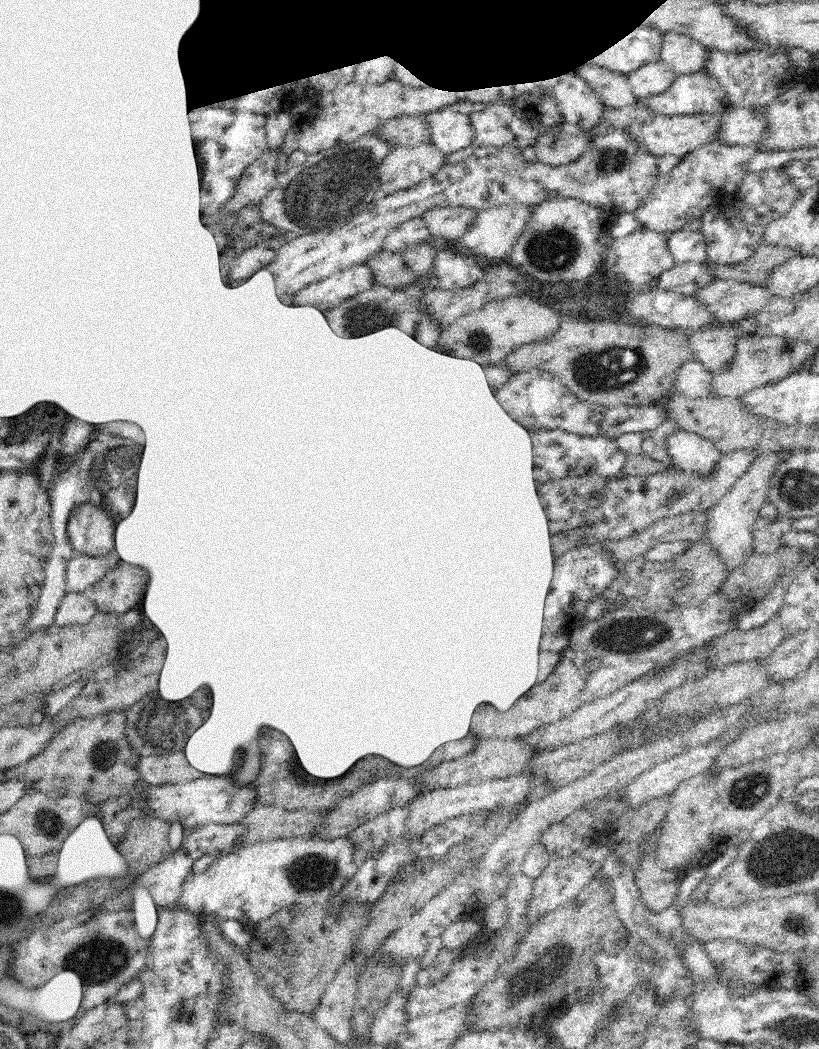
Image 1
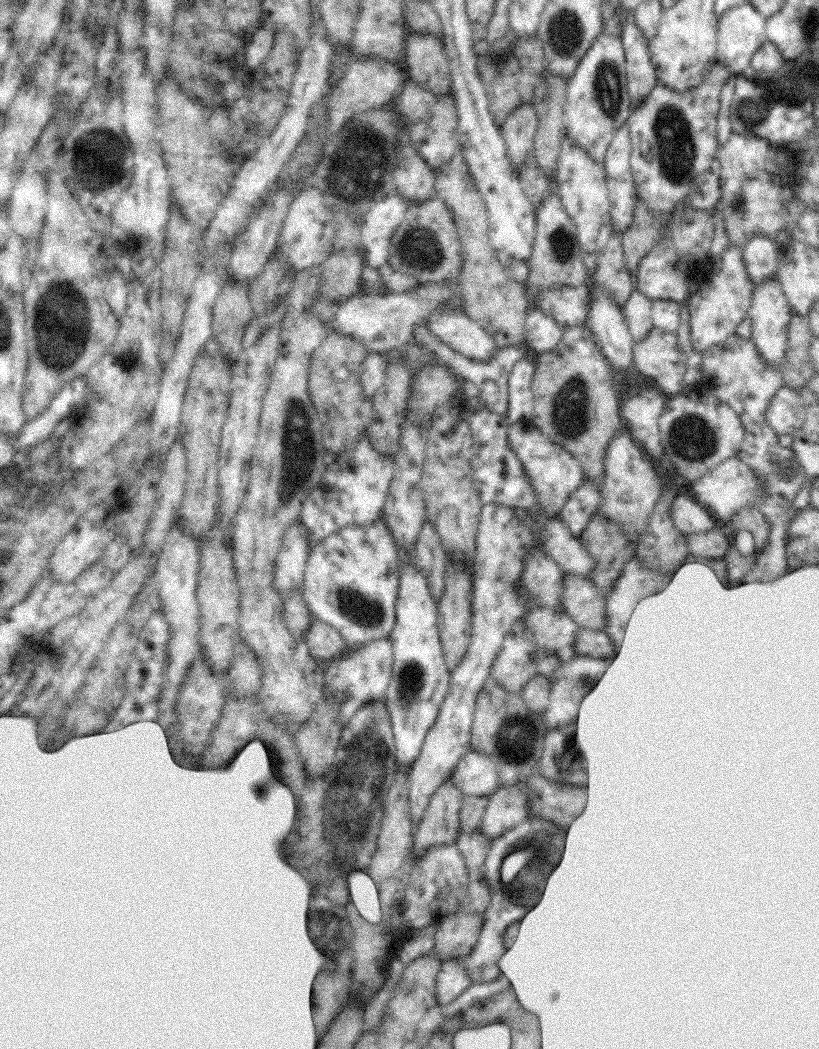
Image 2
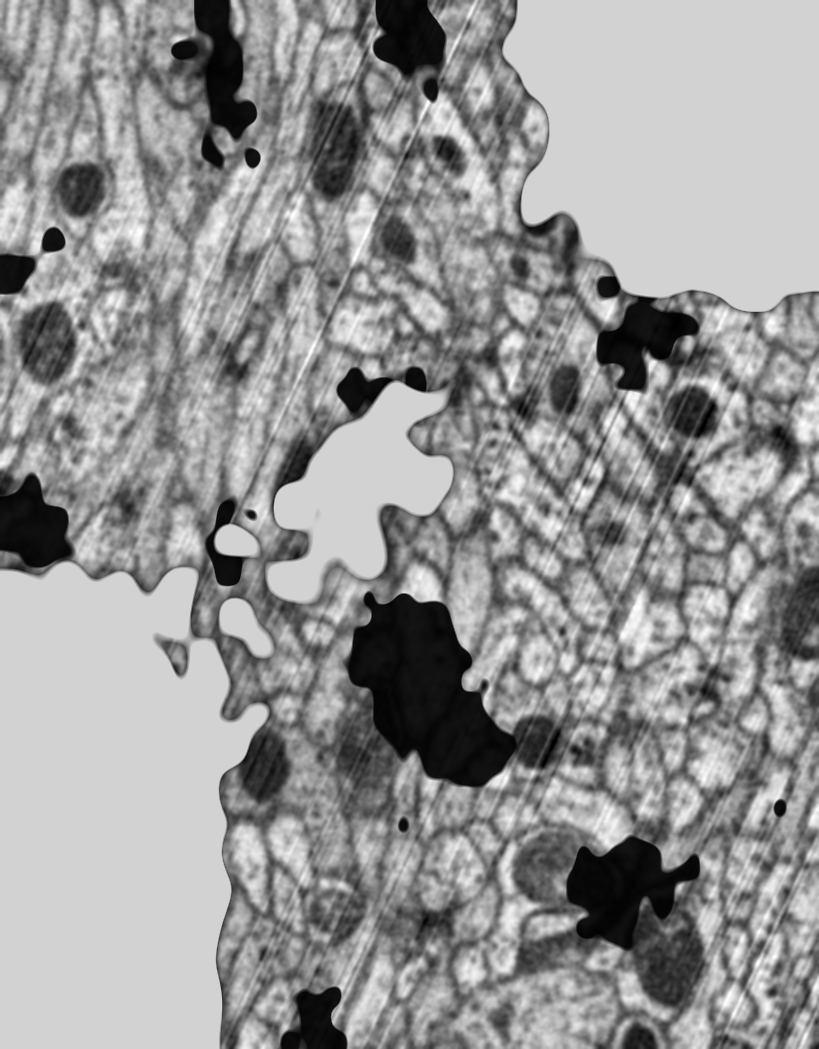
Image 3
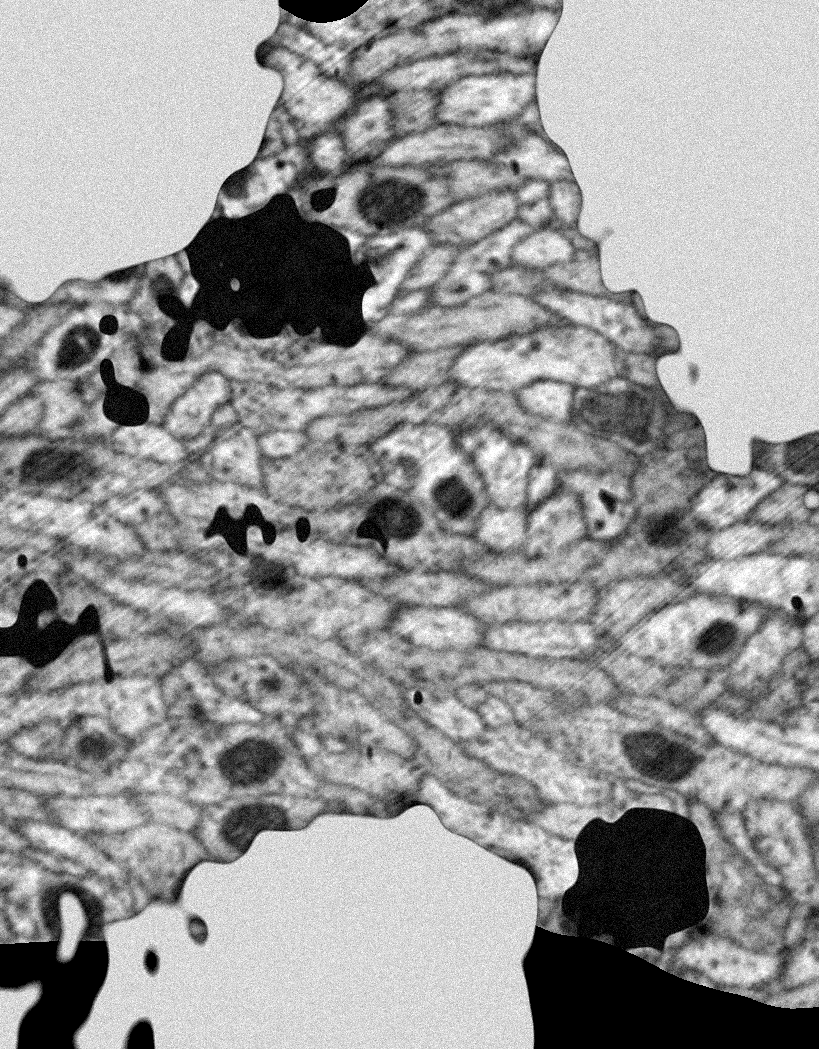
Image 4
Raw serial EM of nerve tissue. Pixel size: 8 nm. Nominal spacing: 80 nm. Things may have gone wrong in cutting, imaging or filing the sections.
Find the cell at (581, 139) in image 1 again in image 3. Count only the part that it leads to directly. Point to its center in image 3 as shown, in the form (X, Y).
(785, 378)

